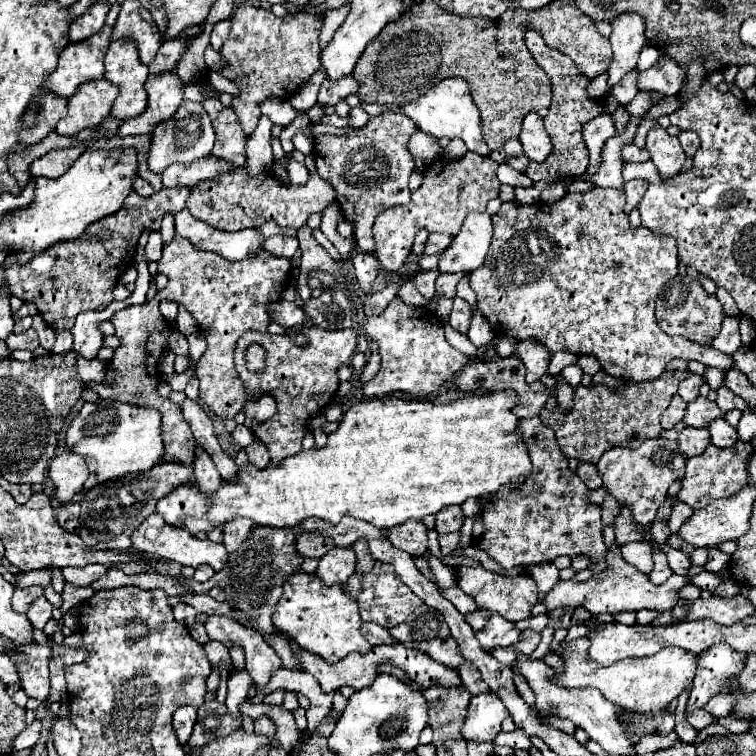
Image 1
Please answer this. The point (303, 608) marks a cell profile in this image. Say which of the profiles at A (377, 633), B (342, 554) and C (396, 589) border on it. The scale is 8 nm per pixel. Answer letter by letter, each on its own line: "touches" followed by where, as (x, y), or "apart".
A: touches (365, 635)
B: touches (324, 584)
C: touches (355, 600)

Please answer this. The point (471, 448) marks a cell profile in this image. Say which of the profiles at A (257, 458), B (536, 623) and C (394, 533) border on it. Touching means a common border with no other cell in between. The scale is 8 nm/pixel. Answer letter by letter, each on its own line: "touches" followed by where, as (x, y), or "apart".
A: touches (258, 466)
B: apart
C: touches (404, 522)

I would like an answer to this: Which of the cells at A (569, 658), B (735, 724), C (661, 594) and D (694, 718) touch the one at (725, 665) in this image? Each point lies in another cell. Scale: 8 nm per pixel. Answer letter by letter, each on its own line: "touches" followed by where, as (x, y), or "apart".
A: touches (694, 673)
B: apart
C: apart
D: touches (695, 710)

